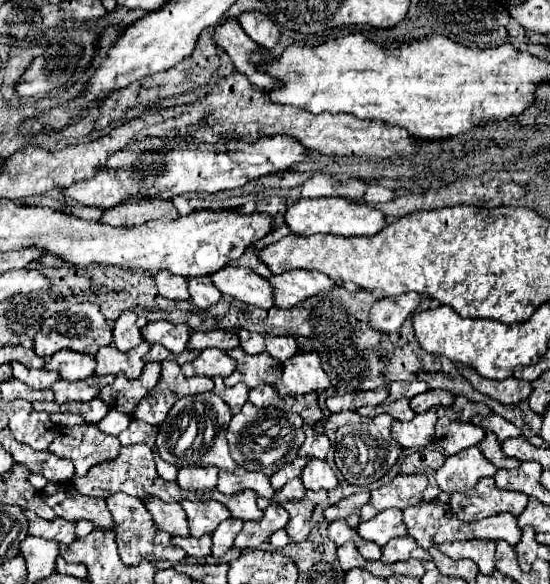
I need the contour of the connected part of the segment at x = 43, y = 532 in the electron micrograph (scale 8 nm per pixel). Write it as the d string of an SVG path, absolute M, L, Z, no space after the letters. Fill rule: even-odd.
M25 511L25 515L29 519L29 535L53 539L57 543L67 543L67 545L77 539L75 537L75 523L71 523L67 519L55 517L53 521L45 521L45 519L39 519L33 511Z

